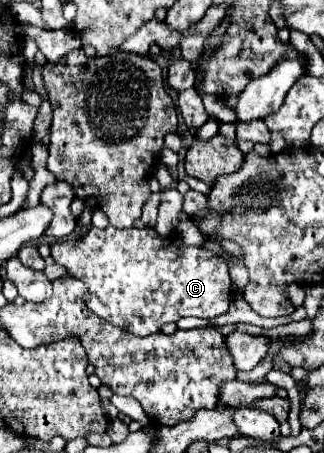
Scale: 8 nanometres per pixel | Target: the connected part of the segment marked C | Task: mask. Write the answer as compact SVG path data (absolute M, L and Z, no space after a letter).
M107 226L103 230L91 228L81 240L65 238L51 242L51 256L57 264L63 264L71 276L83 280L89 288L85 292L89 310L93 310L99 318L107 320L113 326L125 328L135 336L149 336L161 332L161 328L169 322L177 322L183 316L197 318L217 318L227 312L231 302L231 286L227 262L221 256L215 256L203 248L185 246L181 240L159 236L153 228L127 228L119 230L115 226Z

